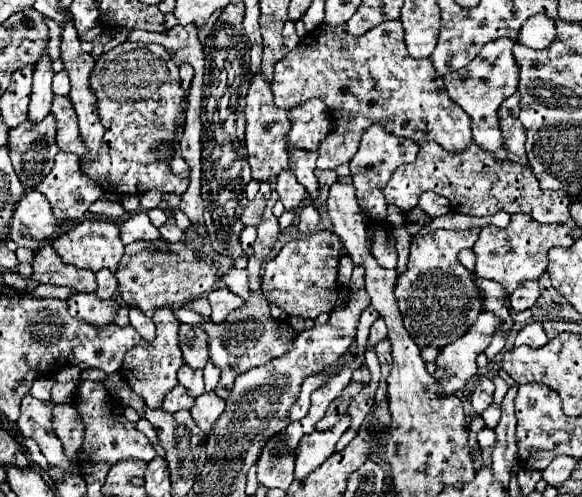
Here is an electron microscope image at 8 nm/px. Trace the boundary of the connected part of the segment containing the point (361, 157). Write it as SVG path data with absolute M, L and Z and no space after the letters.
M371 126L361 138L361 146L353 160L349 162L351 168L351 180L357 188L357 200L365 214L369 214L373 220L385 220L387 218L387 202L383 198L383 188L389 182L391 174L405 162L413 162L417 156L419 146L411 140L401 140L389 132L385 132L381 126Z

